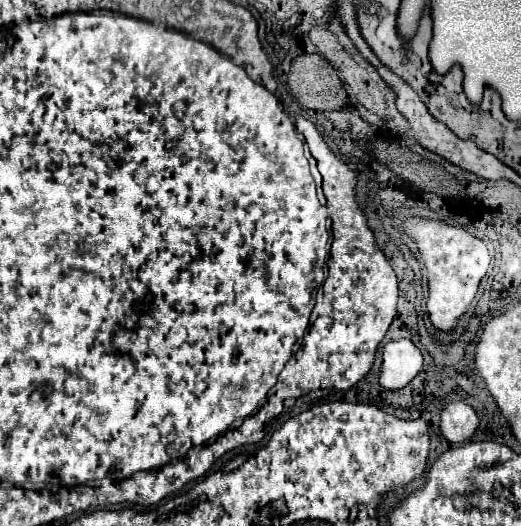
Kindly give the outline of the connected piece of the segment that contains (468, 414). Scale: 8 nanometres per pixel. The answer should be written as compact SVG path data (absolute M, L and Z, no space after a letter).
M449 402L441 410L441 434L449 442L467 442L475 428L479 426L479 418L475 410L465 402Z

